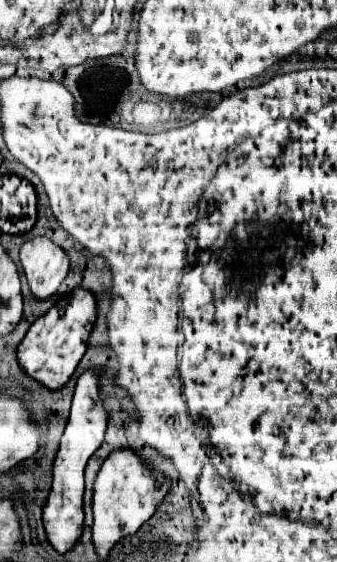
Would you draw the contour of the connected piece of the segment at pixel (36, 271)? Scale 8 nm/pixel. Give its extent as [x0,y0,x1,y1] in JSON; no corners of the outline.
[20,236,68,300]

